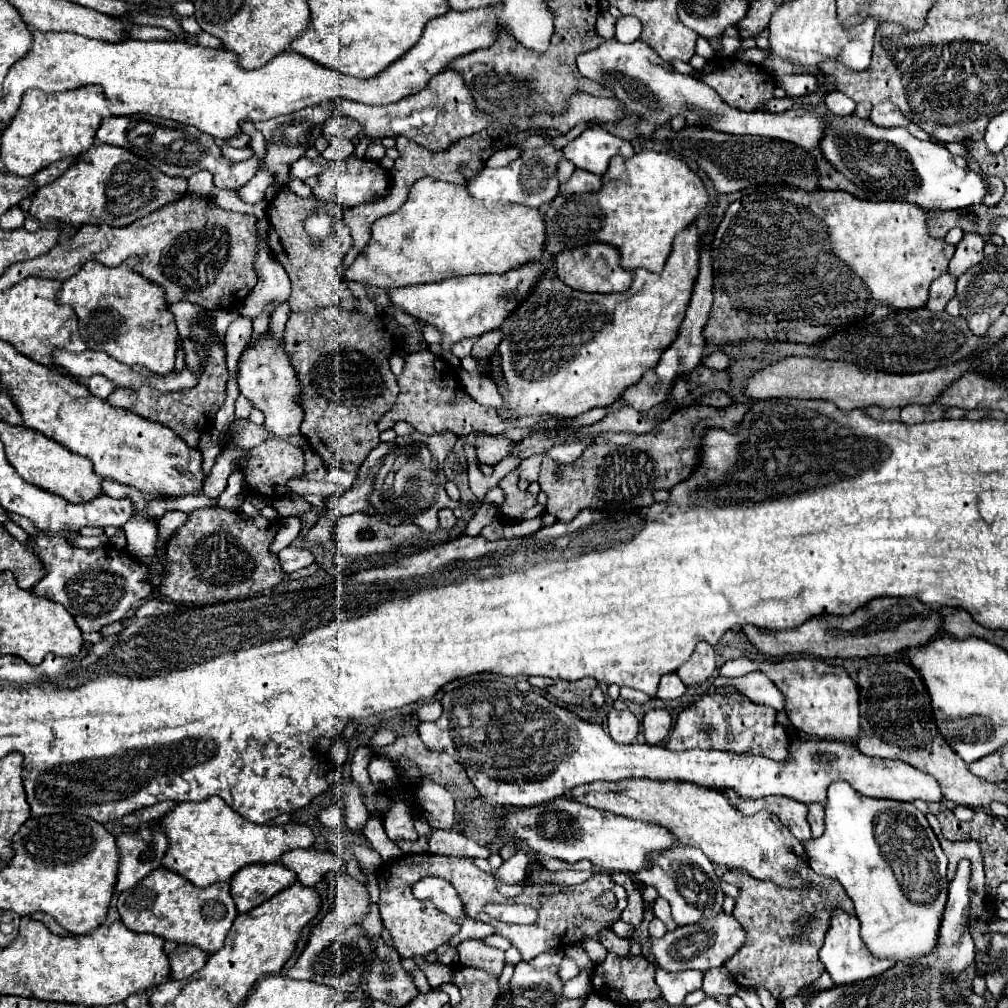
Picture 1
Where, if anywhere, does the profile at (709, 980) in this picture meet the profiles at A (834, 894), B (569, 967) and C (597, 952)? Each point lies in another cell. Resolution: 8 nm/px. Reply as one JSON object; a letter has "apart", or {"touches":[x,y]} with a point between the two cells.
{"A":{"touches":[731,976]},"B":"apart","C":"apart"}

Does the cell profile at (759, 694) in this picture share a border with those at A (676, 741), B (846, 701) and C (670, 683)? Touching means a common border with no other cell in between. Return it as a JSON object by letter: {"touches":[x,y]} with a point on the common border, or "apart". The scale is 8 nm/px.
{"A":{"touches":[756,702]},"B":{"touches":[766,675]},"C":"apart"}

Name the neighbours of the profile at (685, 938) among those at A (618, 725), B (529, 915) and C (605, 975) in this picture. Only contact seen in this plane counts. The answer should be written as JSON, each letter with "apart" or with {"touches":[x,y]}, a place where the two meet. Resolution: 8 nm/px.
{"A":"apart","B":"apart","C":{"touches":[652,960]}}

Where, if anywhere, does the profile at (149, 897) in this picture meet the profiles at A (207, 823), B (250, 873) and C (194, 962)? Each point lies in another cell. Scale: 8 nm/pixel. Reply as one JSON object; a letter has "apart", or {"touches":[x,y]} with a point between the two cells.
{"A":{"touches":[190,880]},"B":{"touches":[232,898]},"C":{"touches":[196,947]}}

